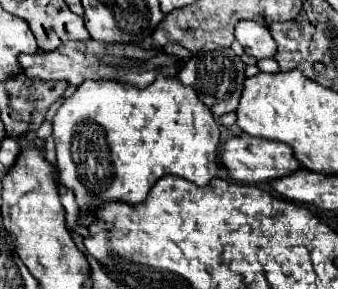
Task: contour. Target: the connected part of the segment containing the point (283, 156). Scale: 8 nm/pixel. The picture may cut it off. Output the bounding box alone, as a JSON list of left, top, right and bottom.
[221,135,299,183]

